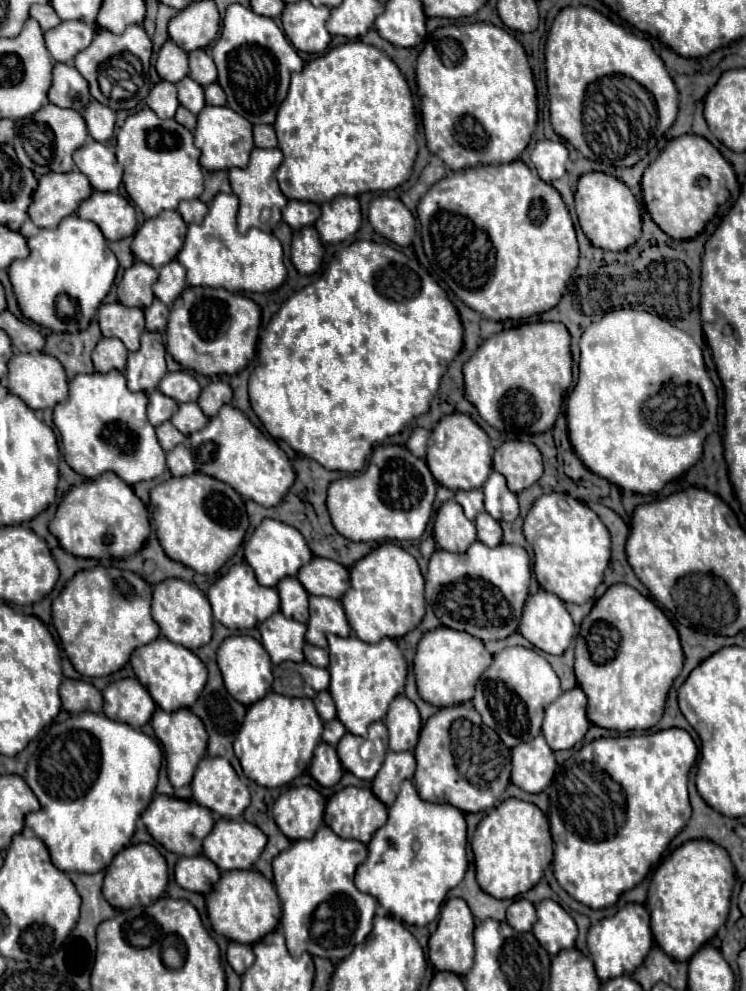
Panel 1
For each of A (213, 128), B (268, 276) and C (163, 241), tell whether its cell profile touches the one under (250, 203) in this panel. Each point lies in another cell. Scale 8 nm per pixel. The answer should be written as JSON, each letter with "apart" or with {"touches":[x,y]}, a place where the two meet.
{"A":{"touches":[247,161]},"B":{"touches":[237,215]},"C":"apart"}

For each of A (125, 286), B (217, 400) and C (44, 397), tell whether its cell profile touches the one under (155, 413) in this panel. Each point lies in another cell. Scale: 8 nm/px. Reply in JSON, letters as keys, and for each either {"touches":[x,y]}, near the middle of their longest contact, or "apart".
{"A":"apart","B":"apart","C":"apart"}

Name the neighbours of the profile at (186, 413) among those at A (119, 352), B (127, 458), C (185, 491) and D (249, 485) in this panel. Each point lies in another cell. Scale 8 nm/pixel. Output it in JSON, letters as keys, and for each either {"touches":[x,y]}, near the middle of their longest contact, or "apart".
{"A":"apart","B":"apart","C":"apart","D":{"touches":[200,429]}}

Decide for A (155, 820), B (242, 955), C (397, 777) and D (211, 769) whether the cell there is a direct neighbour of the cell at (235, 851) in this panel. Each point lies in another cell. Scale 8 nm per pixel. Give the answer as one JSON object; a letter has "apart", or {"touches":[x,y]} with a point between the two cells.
{"A":{"touches":[207,835]},"B":"apart","C":"apart","D":{"touches":[228,817]}}

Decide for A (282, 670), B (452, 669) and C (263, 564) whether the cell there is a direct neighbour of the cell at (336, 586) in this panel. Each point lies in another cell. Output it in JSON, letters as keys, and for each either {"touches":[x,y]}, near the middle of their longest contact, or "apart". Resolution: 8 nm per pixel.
{"A":"apart","B":"apart","C":{"touches":[304,565]}}

